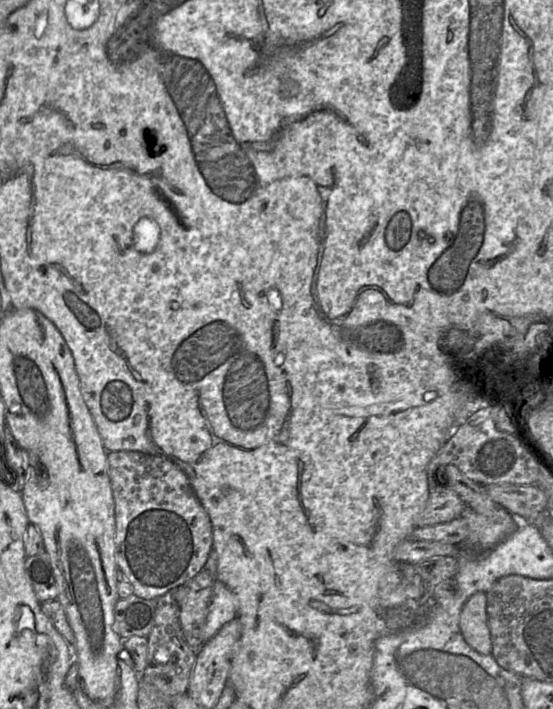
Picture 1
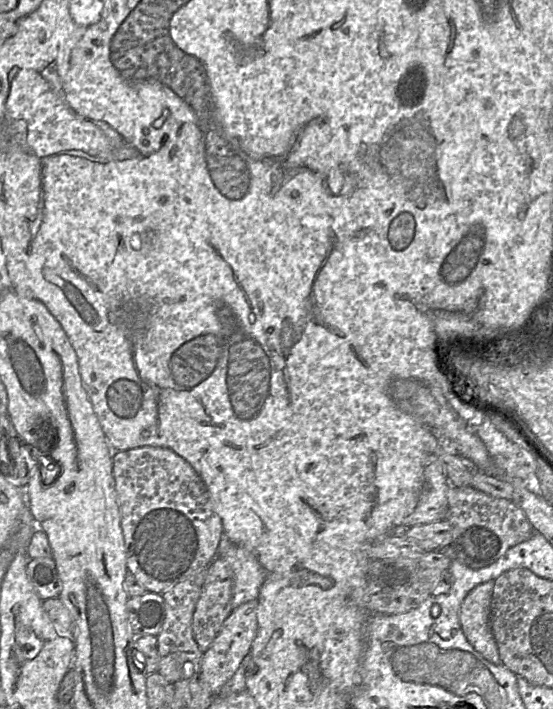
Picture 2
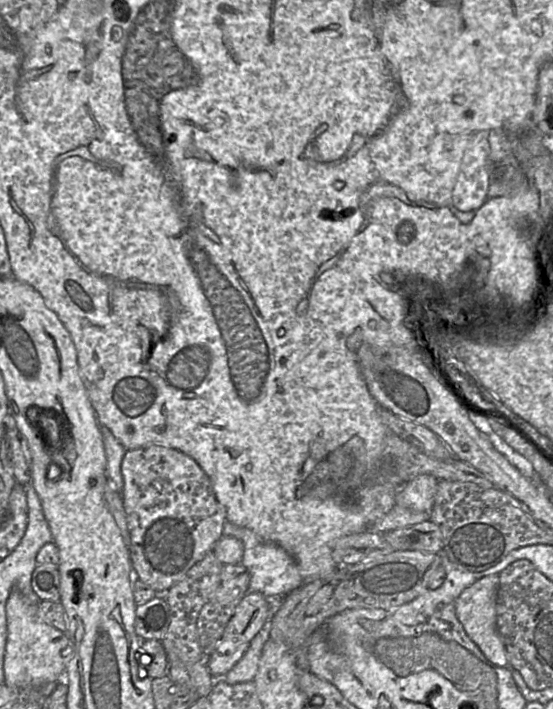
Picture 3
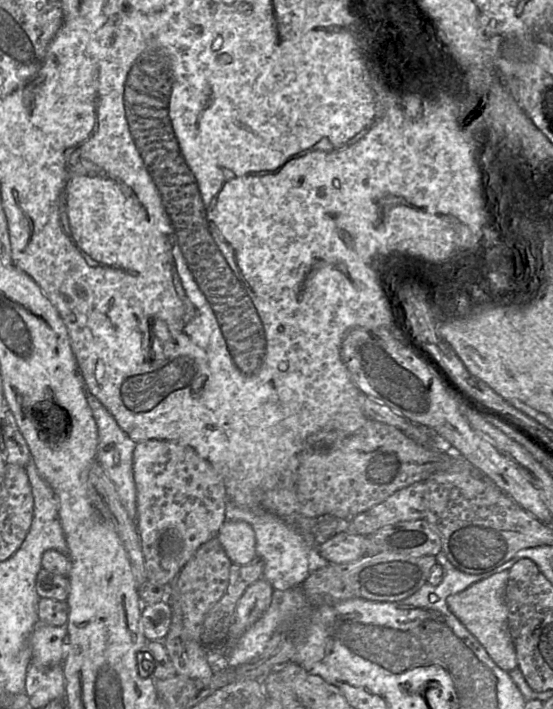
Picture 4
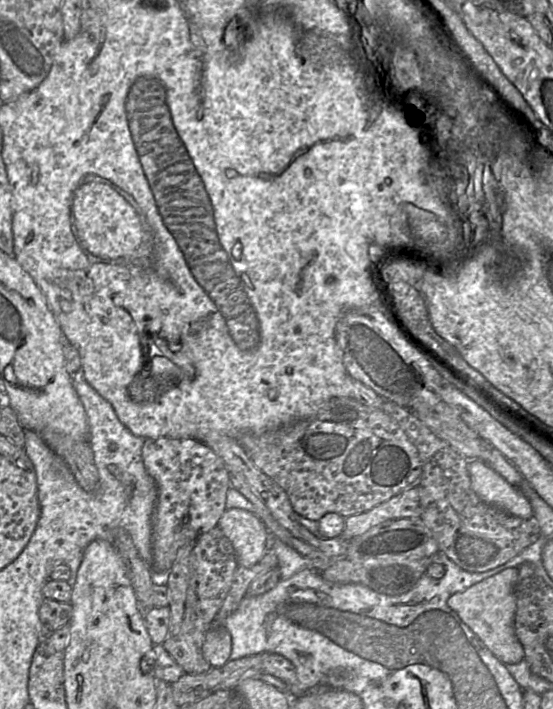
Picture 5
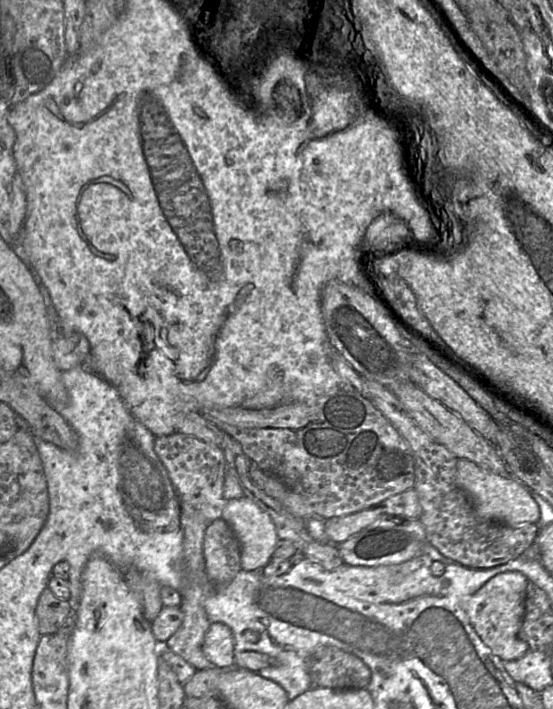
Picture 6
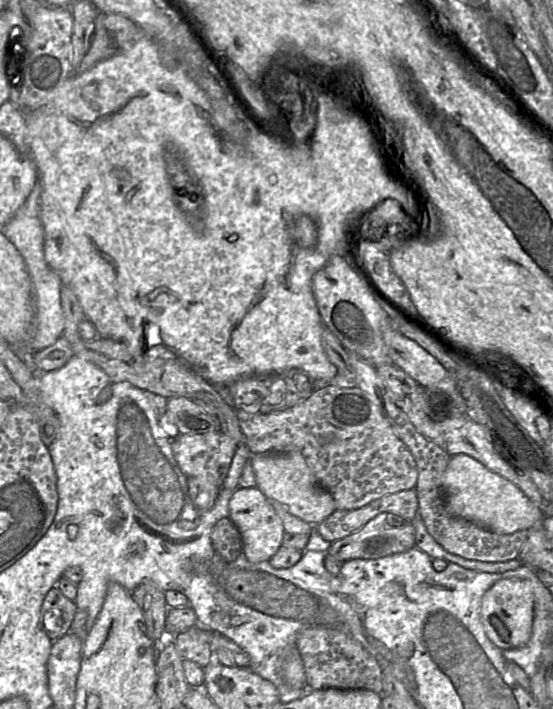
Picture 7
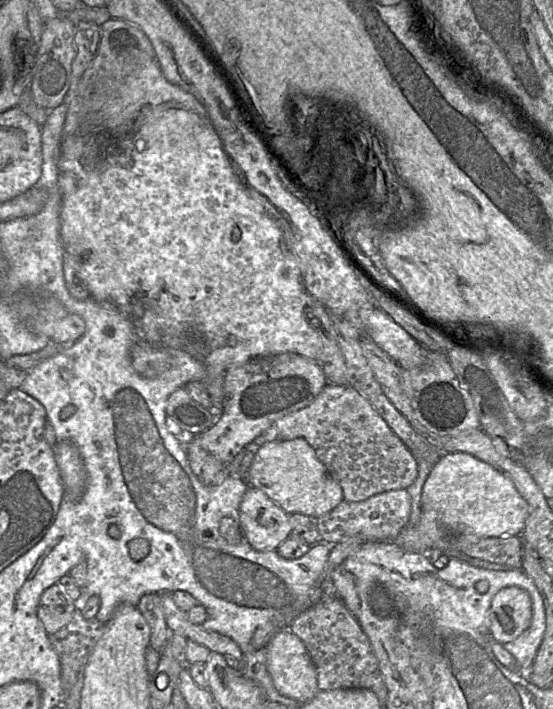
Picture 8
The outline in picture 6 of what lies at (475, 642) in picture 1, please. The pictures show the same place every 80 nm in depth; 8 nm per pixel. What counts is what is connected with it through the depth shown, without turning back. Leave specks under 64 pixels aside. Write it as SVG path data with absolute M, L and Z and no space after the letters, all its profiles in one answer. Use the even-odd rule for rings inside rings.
M518 571L499 573L476 591L466 604L466 612L474 630L485 645L503 661L519 659L529 650L520 633L528 582L529 580Z

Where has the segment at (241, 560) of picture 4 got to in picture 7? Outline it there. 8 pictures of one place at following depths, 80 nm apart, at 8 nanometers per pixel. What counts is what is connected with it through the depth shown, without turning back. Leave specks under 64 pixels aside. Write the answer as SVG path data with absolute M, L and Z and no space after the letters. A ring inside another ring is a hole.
M238 487L229 501L229 516L242 537L242 553L248 561L269 561L281 547L285 533L283 524L276 514L272 502L257 487Z

